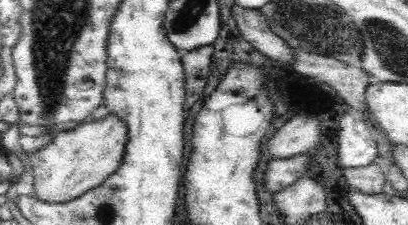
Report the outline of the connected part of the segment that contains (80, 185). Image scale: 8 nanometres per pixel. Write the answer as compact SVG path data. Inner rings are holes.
M105 112L83 121L71 131L57 134L48 145L29 155L33 174L31 196L51 206L83 198L118 168L125 142L125 126Z

